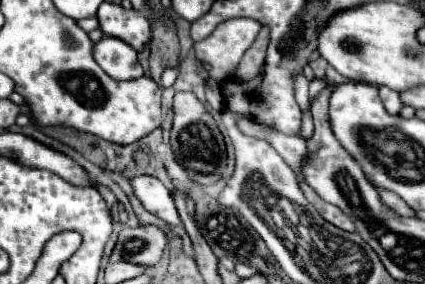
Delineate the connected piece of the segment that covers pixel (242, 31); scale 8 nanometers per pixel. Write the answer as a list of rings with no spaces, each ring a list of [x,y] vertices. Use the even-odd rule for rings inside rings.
[[[229,19],[223,21],[207,39],[195,43],[197,59],[211,67],[211,79],[233,77],[243,53],[253,45],[261,29],[253,19]]]

